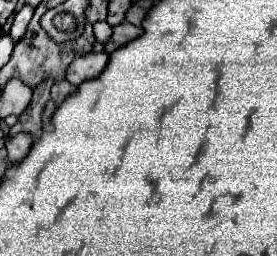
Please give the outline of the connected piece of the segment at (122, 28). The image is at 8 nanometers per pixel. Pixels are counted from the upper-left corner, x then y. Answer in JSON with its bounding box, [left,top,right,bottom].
[105,23,143,53]

